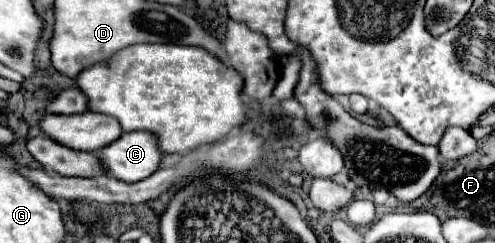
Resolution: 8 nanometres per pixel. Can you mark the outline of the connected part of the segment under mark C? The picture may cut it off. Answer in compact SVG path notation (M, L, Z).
M150 131L124 133L118 141L98 151L108 175L126 183L136 183L150 177L162 161L158 137Z

